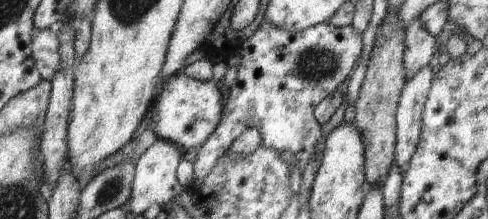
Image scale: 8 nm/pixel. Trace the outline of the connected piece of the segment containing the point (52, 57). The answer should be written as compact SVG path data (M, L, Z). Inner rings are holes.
M34 28L31 32L31 54L35 60L35 68L42 80L51 80L61 66L59 54L59 41L55 28L39 30Z

